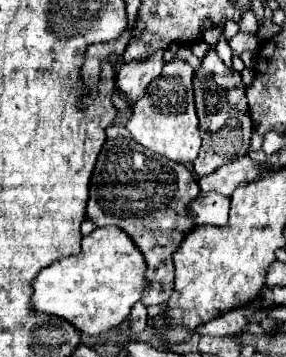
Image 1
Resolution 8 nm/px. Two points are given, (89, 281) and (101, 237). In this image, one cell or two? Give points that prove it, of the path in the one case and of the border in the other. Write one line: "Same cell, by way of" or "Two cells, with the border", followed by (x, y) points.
Same cell, by way of (92, 259)

